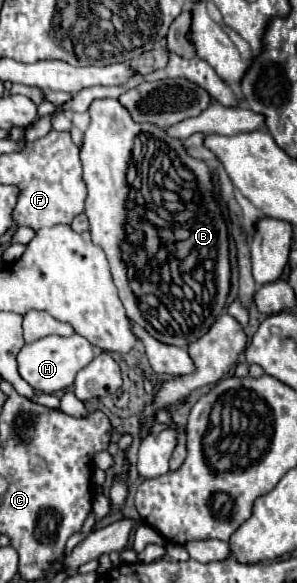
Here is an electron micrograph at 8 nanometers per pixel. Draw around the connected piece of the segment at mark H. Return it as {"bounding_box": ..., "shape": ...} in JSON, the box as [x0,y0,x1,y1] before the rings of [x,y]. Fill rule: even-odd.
{"bounding_box":[17,334,93,394],"shape":[[[79,334],[73,336],[45,336],[33,344],[25,344],[21,352],[17,354],[19,362],[19,372],[21,376],[37,390],[37,392],[47,392],[55,394],[59,390],[65,390],[73,384],[75,374],[85,368],[93,360],[93,346],[89,340],[85,340]]]}

